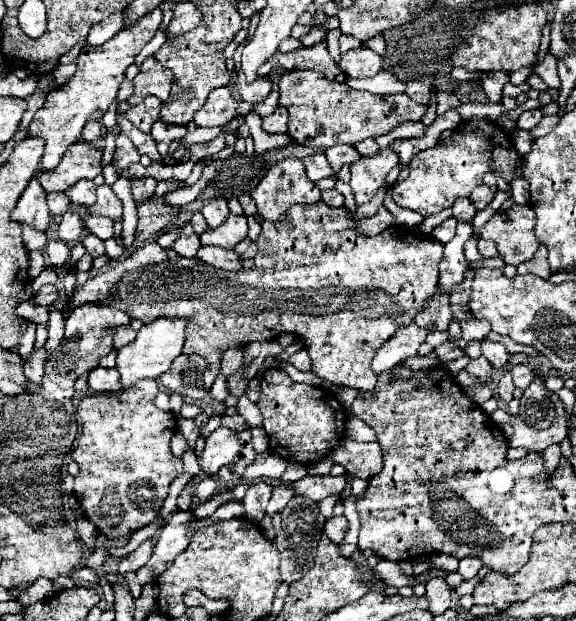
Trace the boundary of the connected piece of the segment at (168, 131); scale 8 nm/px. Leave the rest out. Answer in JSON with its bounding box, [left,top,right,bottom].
[151,121,187,155]

